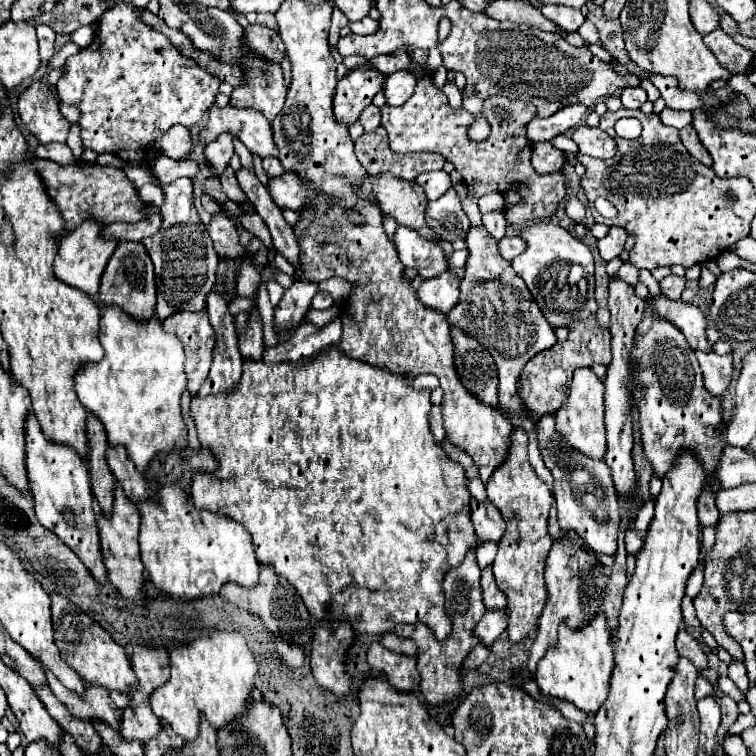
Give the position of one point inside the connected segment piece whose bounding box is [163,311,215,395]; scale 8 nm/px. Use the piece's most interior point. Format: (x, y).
(194, 330)

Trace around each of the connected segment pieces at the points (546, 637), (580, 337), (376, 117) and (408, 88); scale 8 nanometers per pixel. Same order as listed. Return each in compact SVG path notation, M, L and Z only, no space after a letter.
M557 539L549 551L547 565L545 565L545 583L547 583L547 603L539 617L537 625L537 637L529 649L529 673L535 675L537 661L545 655L549 645L555 645L557 641L557 627L563 619L569 621L571 627L579 627L591 621L593 615L599 613L599 607L603 605L603 589L607 585L607 577L603 575L603 565L597 563L595 555L587 553L579 545L571 543L569 539Z
M595 315L589 317L587 321L571 323L567 341L557 343L555 347L541 351L533 359L527 361L517 385L523 405L537 417L543 417L549 413L553 415L561 407L561 403L565 403L569 395L573 371L577 367L591 367L593 363L603 363L603 365L611 363L611 335L607 329L597 325Z
M371 103L369 107L365 107L365 111L361 113L359 121L361 121L361 125L365 127L365 131L375 131L375 129L379 127L379 121L381 121L381 111L379 111L379 107L373 105L373 103Z
M401 69L401 71L395 71L387 77L385 81L385 97L387 97L387 105L401 105L405 103L413 91L415 91L415 85L417 85L417 77L407 71L407 69Z

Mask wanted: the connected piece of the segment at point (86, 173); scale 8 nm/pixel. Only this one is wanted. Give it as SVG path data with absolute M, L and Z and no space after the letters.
M33 159L47 193L57 203L59 211L65 219L65 229L73 231L85 217L93 217L105 225L125 221L125 223L137 223L145 217L145 203L139 199L139 193L135 185L129 181L123 169L115 167L101 167L97 163L89 161L75 161L69 165L59 165L47 159Z

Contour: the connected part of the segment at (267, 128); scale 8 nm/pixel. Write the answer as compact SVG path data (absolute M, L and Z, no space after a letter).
M213 105L209 111L207 129L203 129L201 133L201 141L209 143L223 131L239 135L239 139L247 145L247 149L251 153L257 153L259 157L267 155L277 157L277 145L273 143L271 125L259 111L235 109L231 105L219 109Z

